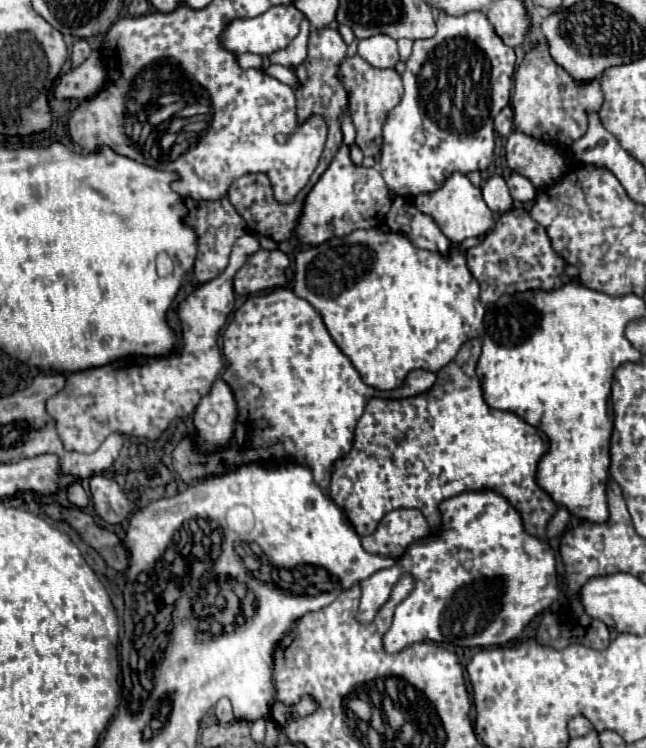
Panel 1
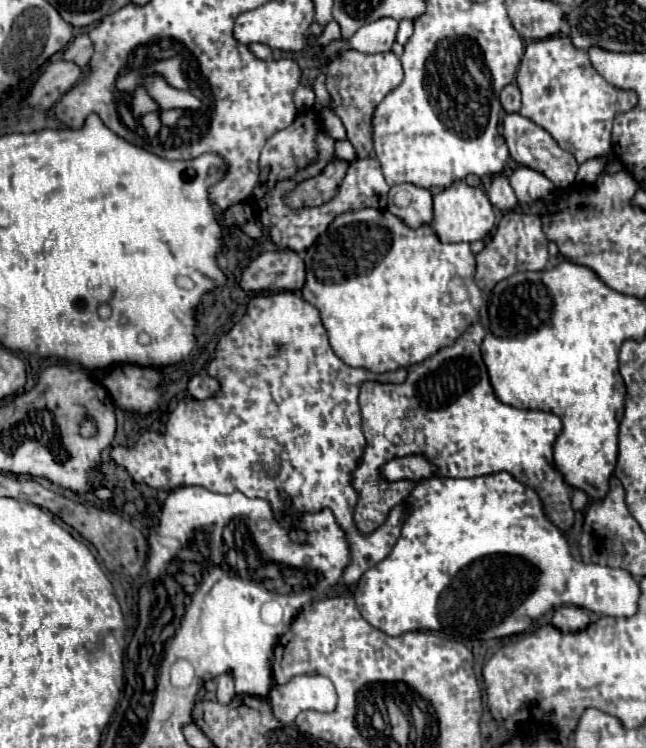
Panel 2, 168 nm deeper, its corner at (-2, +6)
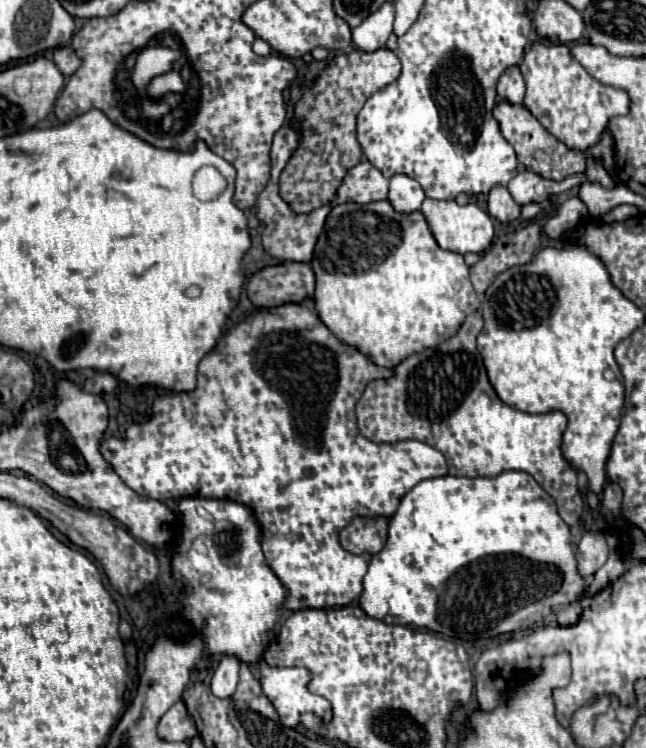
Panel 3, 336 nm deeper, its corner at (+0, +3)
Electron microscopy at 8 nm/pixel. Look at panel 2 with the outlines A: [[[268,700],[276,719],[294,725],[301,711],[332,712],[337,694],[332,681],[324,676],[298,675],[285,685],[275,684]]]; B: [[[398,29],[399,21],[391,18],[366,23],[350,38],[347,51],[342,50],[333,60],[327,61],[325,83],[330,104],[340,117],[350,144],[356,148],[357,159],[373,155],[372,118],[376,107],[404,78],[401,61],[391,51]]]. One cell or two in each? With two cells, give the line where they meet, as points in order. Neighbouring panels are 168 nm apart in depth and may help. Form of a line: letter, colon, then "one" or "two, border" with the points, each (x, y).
A: one
B: two, border (350, 48), (355, 48), (364, 53), (390, 50)

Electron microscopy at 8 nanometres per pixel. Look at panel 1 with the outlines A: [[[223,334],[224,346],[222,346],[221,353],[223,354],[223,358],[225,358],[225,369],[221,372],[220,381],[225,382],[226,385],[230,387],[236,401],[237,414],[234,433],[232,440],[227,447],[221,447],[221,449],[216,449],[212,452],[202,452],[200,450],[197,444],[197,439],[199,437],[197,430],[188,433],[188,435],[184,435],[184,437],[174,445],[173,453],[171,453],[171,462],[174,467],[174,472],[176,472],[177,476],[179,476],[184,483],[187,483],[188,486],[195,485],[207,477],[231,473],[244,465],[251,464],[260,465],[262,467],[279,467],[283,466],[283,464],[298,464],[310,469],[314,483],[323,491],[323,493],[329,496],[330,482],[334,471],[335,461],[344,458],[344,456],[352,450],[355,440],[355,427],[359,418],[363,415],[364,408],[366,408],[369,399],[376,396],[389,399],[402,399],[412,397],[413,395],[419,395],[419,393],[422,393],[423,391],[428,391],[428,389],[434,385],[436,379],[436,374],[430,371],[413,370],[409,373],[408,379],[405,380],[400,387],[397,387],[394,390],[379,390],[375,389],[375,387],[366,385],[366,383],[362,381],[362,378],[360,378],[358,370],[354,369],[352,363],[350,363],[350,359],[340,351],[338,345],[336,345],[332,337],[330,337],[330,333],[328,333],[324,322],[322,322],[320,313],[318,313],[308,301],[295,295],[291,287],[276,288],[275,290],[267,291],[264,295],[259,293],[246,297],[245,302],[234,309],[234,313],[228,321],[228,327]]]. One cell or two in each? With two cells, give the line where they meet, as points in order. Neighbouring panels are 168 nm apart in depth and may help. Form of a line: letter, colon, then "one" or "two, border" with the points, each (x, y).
A: one

